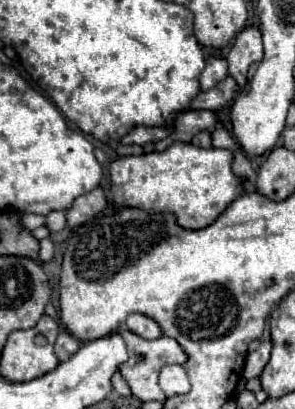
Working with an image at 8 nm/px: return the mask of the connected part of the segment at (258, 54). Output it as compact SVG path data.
M255 26L243 28L237 38L235 44L227 56L229 62L229 74L235 78L237 86L243 88L247 82L247 70L255 60L263 58L263 40L261 40L261 32Z

